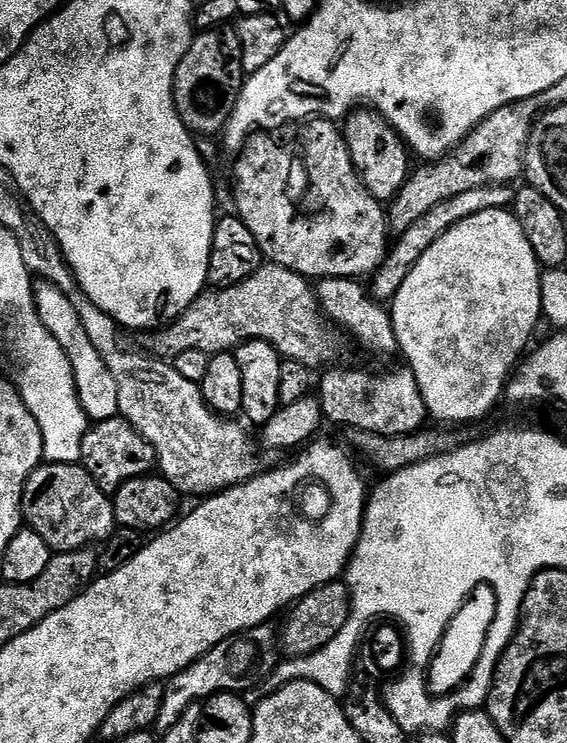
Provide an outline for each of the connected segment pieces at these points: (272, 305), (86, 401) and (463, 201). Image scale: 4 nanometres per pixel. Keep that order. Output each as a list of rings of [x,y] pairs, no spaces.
[[[265,263],[242,282],[205,290],[183,311],[169,328],[149,338],[149,353],[153,357],[172,358],[168,356],[180,356],[183,352],[232,352],[249,340],[265,340],[285,361],[293,360],[305,369],[323,369],[335,365],[332,363],[344,352],[345,333],[324,315],[313,285],[278,264]]]
[[[40,282],[34,288],[35,306],[35,319],[53,335],[70,360],[73,376],[76,379],[77,394],[80,396],[81,405],[89,421],[99,422],[113,419],[120,410],[116,372],[108,369],[108,364],[104,361],[105,353],[96,349],[94,343],[90,342],[89,335],[83,329],[78,311],[71,305],[70,299],[54,284]]]
[[[487,184],[479,188],[470,188],[463,190],[460,194],[448,199],[446,202],[439,203],[438,206],[427,211],[422,218],[418,218],[416,222],[402,232],[393,246],[389,249],[389,253],[385,256],[383,263],[373,273],[372,284],[370,290],[373,296],[381,302],[391,301],[396,296],[397,291],[401,288],[402,282],[405,281],[406,274],[416,264],[418,258],[422,256],[430,245],[436,241],[442,233],[452,228],[459,221],[472,217],[476,213],[480,213],[484,209],[498,209],[509,207],[515,199],[515,191],[509,185]]]

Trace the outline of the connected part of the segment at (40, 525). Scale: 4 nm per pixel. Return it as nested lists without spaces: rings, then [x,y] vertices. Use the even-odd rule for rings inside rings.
[[[44,462],[35,468],[24,487],[22,516],[27,527],[33,528],[57,553],[103,542],[118,527],[109,493],[103,492],[79,463]]]

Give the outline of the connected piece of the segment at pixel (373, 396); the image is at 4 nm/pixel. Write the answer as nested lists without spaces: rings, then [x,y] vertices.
[[[401,366],[393,372],[363,372],[360,368],[332,371],[336,370],[323,373],[324,381],[318,391],[320,411],[327,423],[329,420],[356,432],[373,432],[379,436],[405,436],[425,427],[429,419],[428,407],[411,368]]]

